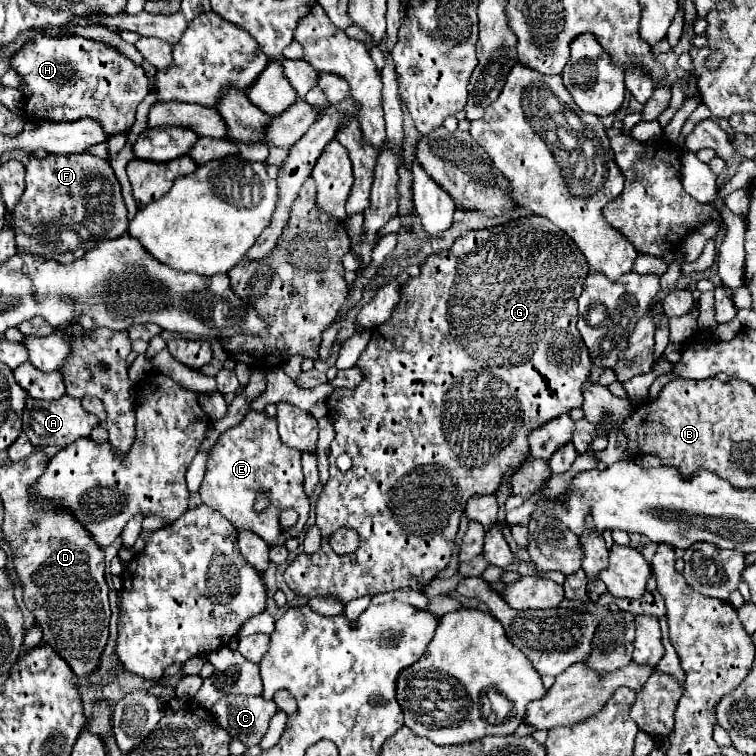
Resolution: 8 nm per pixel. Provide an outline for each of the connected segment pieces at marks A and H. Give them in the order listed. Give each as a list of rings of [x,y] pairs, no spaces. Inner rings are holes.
[[[68,395],[62,397],[62,401],[34,401],[32,397],[28,397],[20,421],[22,421],[22,431],[28,435],[32,445],[42,445],[42,447],[48,445],[66,447],[80,437],[90,437],[92,427],[98,425],[98,419],[82,409],[80,399]]]
[[[38,35],[34,41],[26,43],[14,57],[12,67],[20,73],[26,91],[26,117],[28,119],[48,119],[48,121],[76,121],[82,117],[98,121],[108,133],[122,133],[132,127],[136,107],[146,97],[150,89],[150,81],[146,79],[142,67],[134,65],[128,57],[124,57],[114,47],[108,47],[102,41],[86,39],[86,37],[46,37]]]

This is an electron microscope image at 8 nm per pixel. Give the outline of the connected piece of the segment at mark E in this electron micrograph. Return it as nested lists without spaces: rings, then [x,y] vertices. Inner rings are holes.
[[[250,409],[246,417],[238,425],[224,431],[212,447],[206,475],[200,485],[202,503],[222,513],[236,527],[236,531],[250,529],[268,545],[284,545],[286,539],[298,537],[300,531],[304,531],[310,511],[310,499],[304,491],[300,459],[302,455],[296,449],[290,449],[280,441],[276,419]],[[258,493],[266,493],[266,497],[270,497],[270,505],[262,509],[262,513],[254,511]],[[286,509],[294,509],[298,513],[298,521],[290,529],[280,525],[280,513]]]

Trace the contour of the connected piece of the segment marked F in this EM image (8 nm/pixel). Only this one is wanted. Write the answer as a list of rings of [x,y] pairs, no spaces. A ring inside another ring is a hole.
[[[50,153],[44,159],[30,157],[26,165],[26,191],[14,207],[14,225],[18,249],[66,263],[66,253],[74,253],[82,245],[86,245],[88,253],[100,241],[124,235],[128,229],[128,213],[120,183],[106,159],[88,153]],[[42,235],[52,235],[52,241],[42,241]]]

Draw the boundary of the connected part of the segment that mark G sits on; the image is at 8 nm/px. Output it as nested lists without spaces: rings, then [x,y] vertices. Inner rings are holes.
[[[528,215],[528,217],[518,217],[502,225],[494,225],[490,229],[478,229],[478,231],[468,231],[466,237],[458,237],[454,245],[446,253],[434,253],[430,255],[422,267],[420,267],[420,277],[412,277],[402,289],[400,289],[400,303],[394,309],[392,317],[376,327],[372,331],[372,339],[368,347],[362,351],[358,359],[358,367],[362,369],[362,383],[354,389],[336,389],[328,397],[328,411],[334,423],[336,437],[330,443],[330,479],[324,485],[318,503],[316,503],[316,525],[322,531],[322,547],[320,551],[308,555],[300,553],[284,571],[284,581],[286,585],[298,595],[298,597],[334,597],[342,605],[348,605],[348,601],[356,597],[374,597],[378,593],[388,593],[396,589],[418,589],[424,591],[434,577],[440,575],[450,563],[452,551],[454,551],[454,539],[458,533],[458,523],[460,517],[466,509],[466,501],[474,493],[494,493],[502,481],[502,477],[512,473],[528,455],[528,443],[526,437],[528,433],[562,415],[568,413],[572,407],[582,405],[582,385],[590,375],[592,361],[588,355],[588,349],[576,329],[578,313],[576,313],[576,301],[582,293],[584,279],[589,274],[589,265],[574,245],[574,241],[562,233],[560,229],[548,229],[548,221],[540,215]],[[340,453],[348,453],[352,457],[352,467],[342,473],[336,467],[336,457]],[[338,527],[348,527],[358,533],[364,533],[362,543],[356,553],[352,555],[336,555],[330,545],[330,533],[336,531]]]

